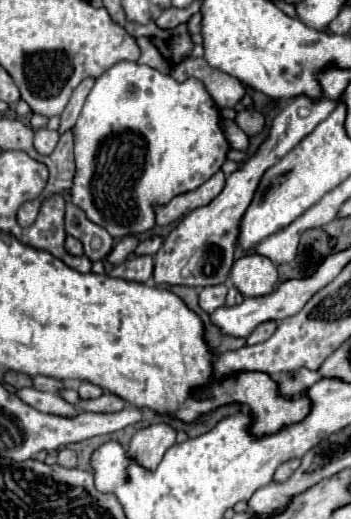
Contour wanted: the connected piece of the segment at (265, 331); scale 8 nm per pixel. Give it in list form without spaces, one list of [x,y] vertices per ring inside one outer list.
[[[263,322],[263,324],[259,324],[259,326],[247,336],[247,344],[265,342],[267,338],[271,338],[271,334],[275,332],[275,328],[277,328],[277,322]]]

